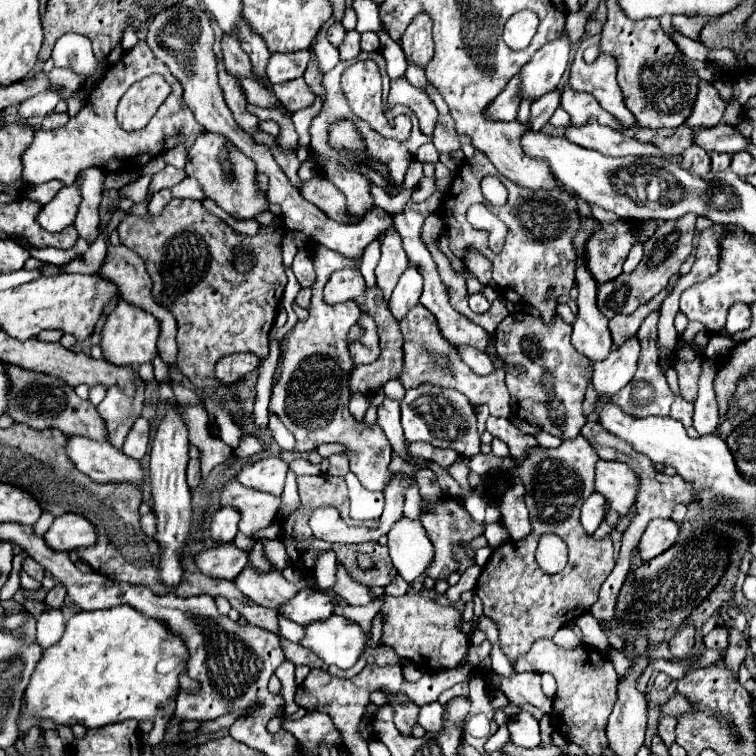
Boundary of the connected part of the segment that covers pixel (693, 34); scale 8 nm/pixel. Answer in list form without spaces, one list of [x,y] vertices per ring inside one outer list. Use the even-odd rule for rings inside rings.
[[[673,16],[673,26],[675,26],[681,34],[685,34],[685,36],[689,36],[689,38],[697,40],[699,30],[703,28],[703,24],[705,24],[707,20],[709,20],[709,18],[687,18],[687,16]]]

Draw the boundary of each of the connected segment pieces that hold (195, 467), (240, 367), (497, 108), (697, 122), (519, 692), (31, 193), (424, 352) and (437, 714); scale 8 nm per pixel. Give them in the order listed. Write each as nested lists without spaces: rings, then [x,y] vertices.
[[[197,458],[189,460],[189,466],[187,466],[187,484],[193,488],[201,482],[201,462]]]
[[[231,354],[231,356],[225,356],[217,362],[215,366],[215,376],[221,384],[225,386],[231,386],[235,382],[239,382],[245,374],[253,372],[259,364],[259,358],[255,354]]]
[[[517,76],[507,82],[505,90],[489,104],[489,108],[485,108],[485,118],[487,120],[497,120],[497,122],[513,122],[517,118],[517,108],[519,108],[517,100]]]
[[[699,80],[699,92],[693,104],[693,110],[687,118],[687,126],[691,128],[709,128],[709,126],[717,126],[721,122],[721,116],[727,108],[727,104],[723,102],[723,98],[719,96],[719,92],[715,90],[715,86],[707,80]]]
[[[537,672],[515,674],[513,678],[501,678],[503,694],[513,700],[515,704],[533,704],[547,714],[551,712],[551,700],[547,700],[541,692],[541,676]]]
[[[53,180],[53,182],[45,182],[45,184],[39,184],[39,186],[31,186],[25,196],[31,198],[31,200],[37,200],[41,204],[47,204],[49,200],[53,200],[53,196],[63,188],[63,184],[59,180]]]
[[[421,304],[415,310],[407,312],[405,318],[399,322],[403,332],[403,370],[399,374],[399,382],[405,390],[417,388],[421,384],[435,384],[441,388],[453,388],[469,398],[469,402],[477,408],[481,404],[489,406],[489,392],[507,392],[505,388],[505,372],[497,368],[493,376],[477,376],[459,356],[457,348],[445,340],[437,328],[435,316]]]
[[[439,702],[433,704],[423,704],[419,708],[419,724],[427,730],[427,732],[437,732],[441,728],[443,722],[443,706]]]

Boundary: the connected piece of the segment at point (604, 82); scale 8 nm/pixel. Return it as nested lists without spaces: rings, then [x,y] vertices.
[[[595,34],[595,36],[583,38],[583,40],[579,42],[579,46],[577,46],[575,54],[573,54],[571,68],[569,68],[569,72],[571,72],[569,84],[571,84],[571,88],[573,88],[575,92],[589,92],[589,94],[593,94],[593,96],[597,98],[597,102],[599,102],[609,114],[613,114],[623,126],[629,126],[629,128],[631,128],[631,126],[637,126],[633,114],[627,110],[627,106],[625,106],[625,102],[623,102],[621,88],[619,88],[619,84],[617,84],[617,80],[615,80],[615,76],[617,76],[617,60],[615,60],[611,54],[603,54],[603,52],[601,52],[593,62],[585,62],[585,60],[583,60],[585,48],[589,48],[589,46],[599,46],[599,40],[601,40],[601,36]]]

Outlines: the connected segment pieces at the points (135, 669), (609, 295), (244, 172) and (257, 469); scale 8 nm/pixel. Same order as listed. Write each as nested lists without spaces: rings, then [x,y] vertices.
[[[129,604],[77,612],[65,628],[63,638],[45,650],[43,658],[37,662],[29,688],[25,690],[25,704],[21,710],[21,734],[31,726],[41,726],[39,718],[51,718],[57,724],[83,724],[87,728],[99,728],[123,720],[149,720],[153,722],[146,744],[155,748],[169,724],[173,702],[179,694],[179,676],[187,672],[189,648],[181,636],[175,636],[163,622],[155,618],[145,618]]]
[[[687,214],[677,222],[659,224],[655,236],[651,236],[645,242],[645,256],[639,262],[639,266],[631,274],[623,272],[615,280],[609,280],[607,284],[599,286],[597,306],[601,308],[601,312],[607,318],[613,318],[615,314],[631,314],[631,312],[635,312],[639,306],[647,304],[651,298],[655,298],[665,288],[669,276],[673,276],[673,272],[679,272],[681,264],[691,254],[693,234],[695,234],[695,220],[697,220],[697,216]]]
[[[205,132],[203,136],[199,136],[197,142],[189,150],[189,158],[187,158],[187,166],[185,166],[187,176],[197,178],[205,192],[205,198],[211,198],[219,208],[223,208],[227,214],[231,214],[237,220],[251,220],[251,218],[255,218],[255,214],[267,212],[269,200],[267,200],[267,192],[263,192],[259,188],[255,162],[251,158],[247,158],[243,152],[239,152],[237,148],[233,148],[233,154],[235,154],[233,164],[237,164],[237,168],[233,168],[233,176],[237,176],[237,180],[233,180],[233,184],[225,184],[225,176],[221,176],[221,166],[217,164],[217,154],[221,150],[221,144],[229,144],[229,148],[233,146],[221,134]]]
[[[263,458],[257,460],[251,466],[245,466],[237,480],[253,490],[261,490],[261,492],[269,492],[279,496],[283,492],[283,484],[285,484],[285,476],[287,476],[289,464],[281,458]]]

